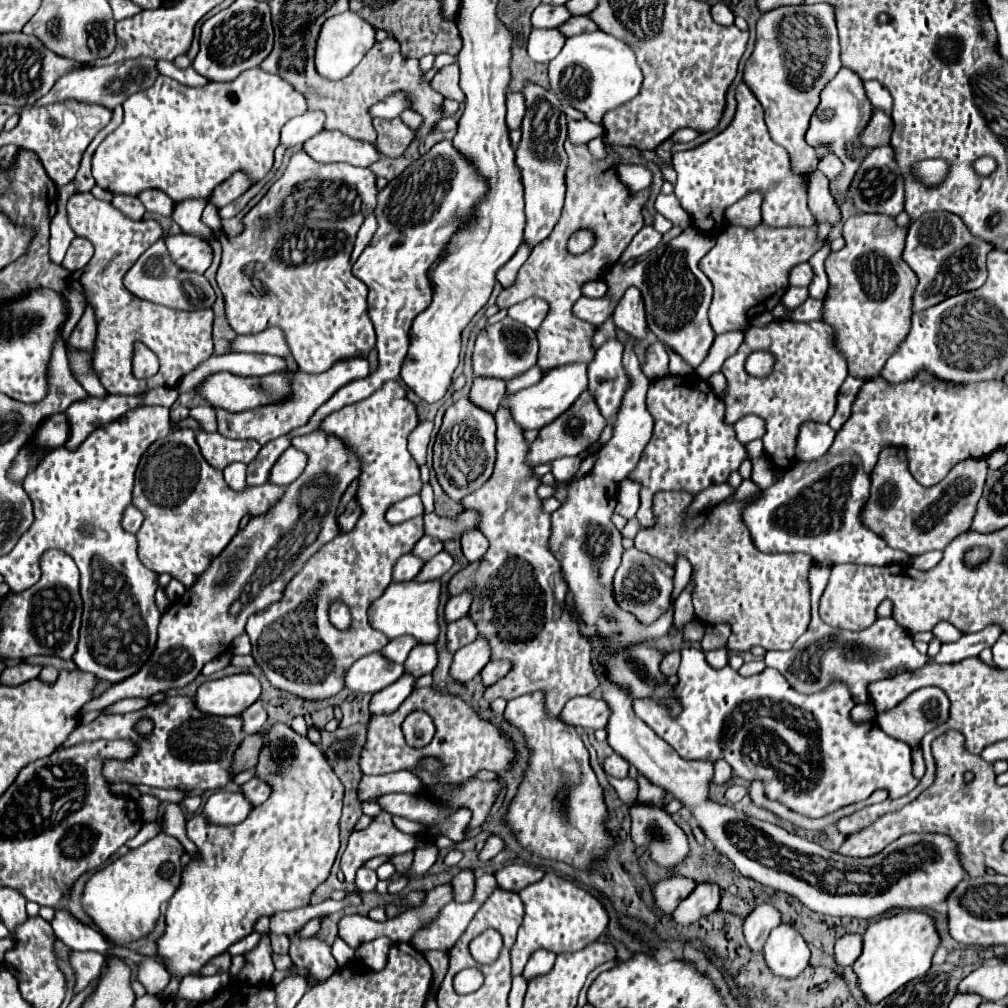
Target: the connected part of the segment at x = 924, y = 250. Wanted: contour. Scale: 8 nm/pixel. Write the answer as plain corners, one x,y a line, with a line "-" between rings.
935,211
921,215
907,231
903,249
903,261
915,271
919,283
913,293
913,313
919,313
931,305
937,305
963,291
979,289
987,279
987,253
991,245
973,237
965,223
947,211

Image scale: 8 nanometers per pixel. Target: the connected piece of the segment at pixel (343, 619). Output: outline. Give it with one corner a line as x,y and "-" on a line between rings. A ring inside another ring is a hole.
333,603
331,609
329,609
329,619
331,623
337,627
337,629
347,629
349,623
351,623
351,617
349,617
349,611
343,603

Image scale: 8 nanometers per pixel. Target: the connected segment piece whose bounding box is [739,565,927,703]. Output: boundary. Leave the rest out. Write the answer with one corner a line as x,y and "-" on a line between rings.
813,565
809,569
809,585
811,585
811,625
809,629
795,641
789,651
768,651
764,661
747,661
739,673
741,675
757,675
767,667
777,669
789,681
789,685
799,693
817,693
831,685
831,681
839,681
849,687
855,703
869,703
867,687
873,681
893,677
903,671
919,669
919,665
927,665
927,657
913,647
913,639
905,629
901,629
893,619
877,619
869,629
863,631
841,631
825,625
817,613
819,597
829,579
829,567

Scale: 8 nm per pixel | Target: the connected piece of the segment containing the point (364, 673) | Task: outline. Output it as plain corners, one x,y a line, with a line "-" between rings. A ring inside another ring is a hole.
371,653
361,657
351,665
345,677
345,689
355,693
377,693
401,677
401,665
395,665
381,657
381,653

